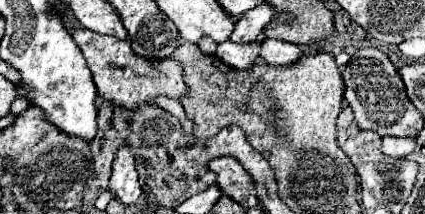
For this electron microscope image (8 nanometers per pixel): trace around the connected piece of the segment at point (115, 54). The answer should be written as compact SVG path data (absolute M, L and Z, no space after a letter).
M77 28L73 32L73 40L83 52L87 66L91 70L91 78L95 82L97 94L103 100L111 100L127 108L137 108L139 102L153 102L153 98L159 94L179 100L181 94L187 92L187 86L183 82L183 68L173 58L167 58L167 60L139 58L133 54L129 40L103 36L85 28Z

